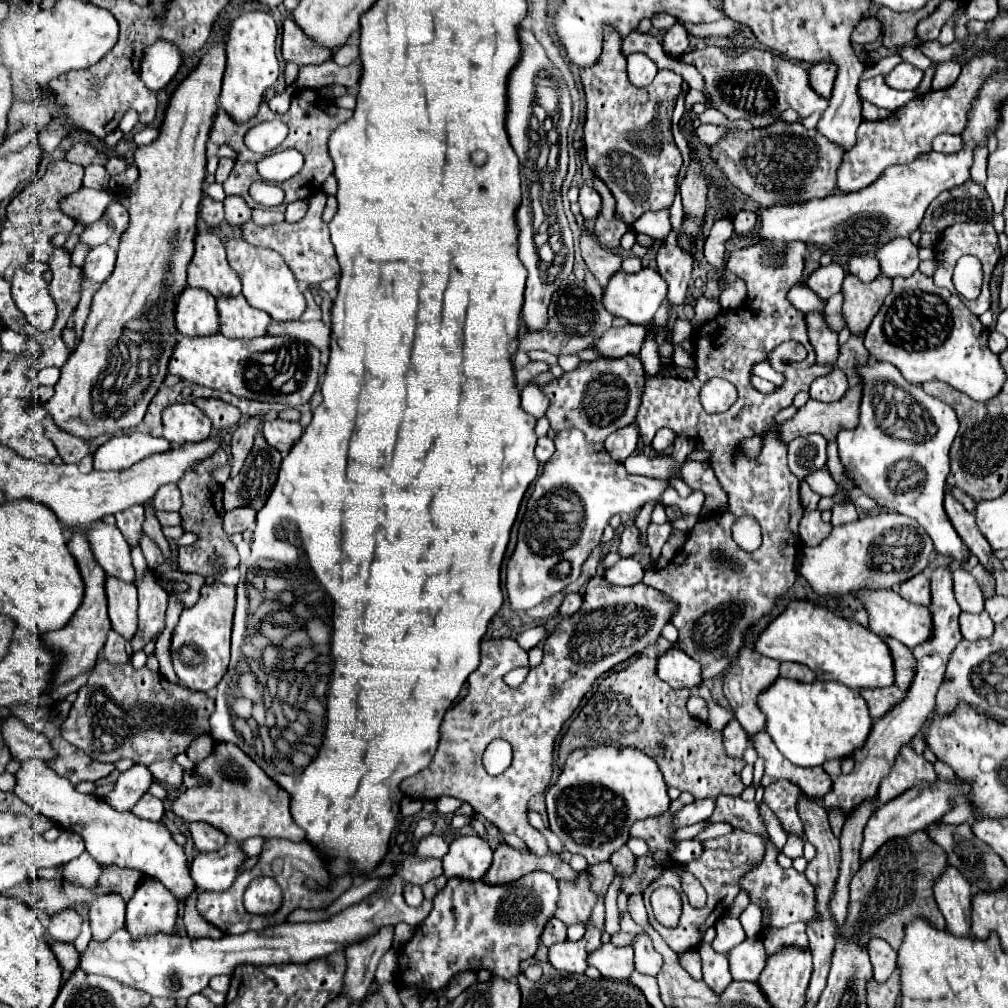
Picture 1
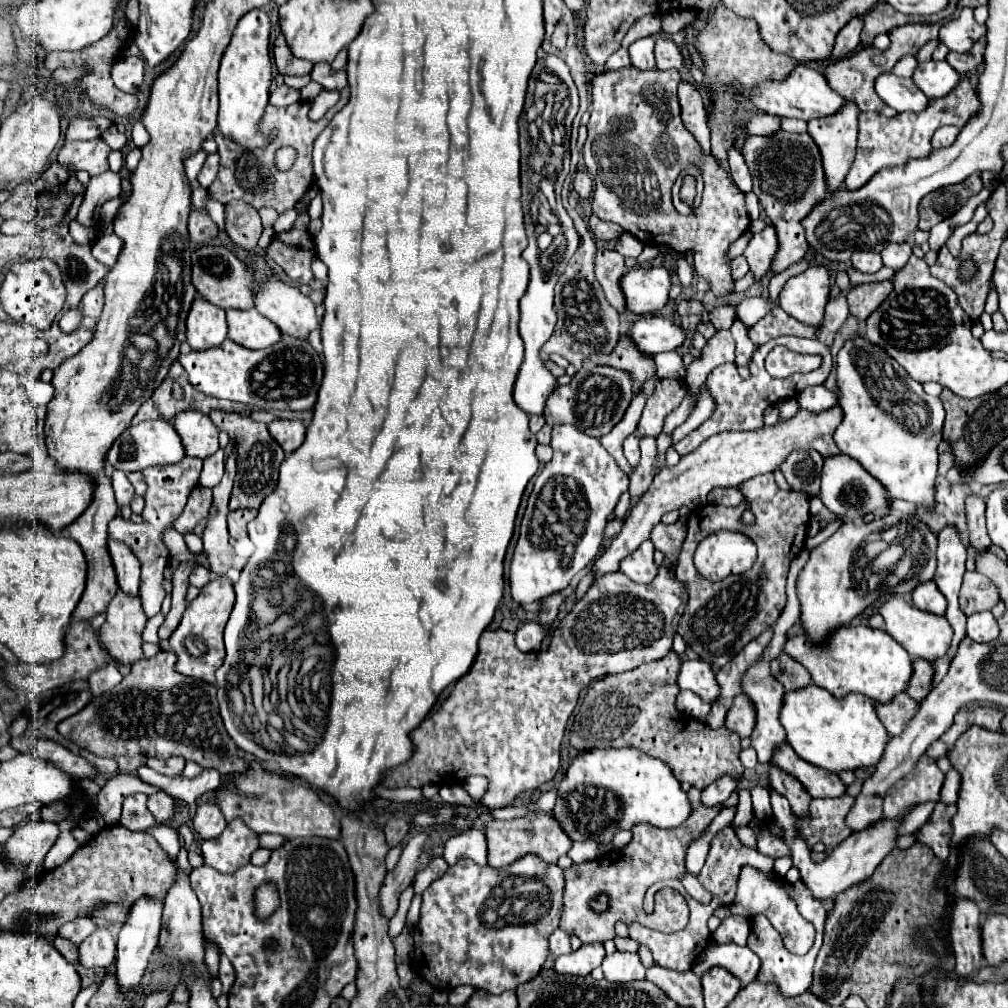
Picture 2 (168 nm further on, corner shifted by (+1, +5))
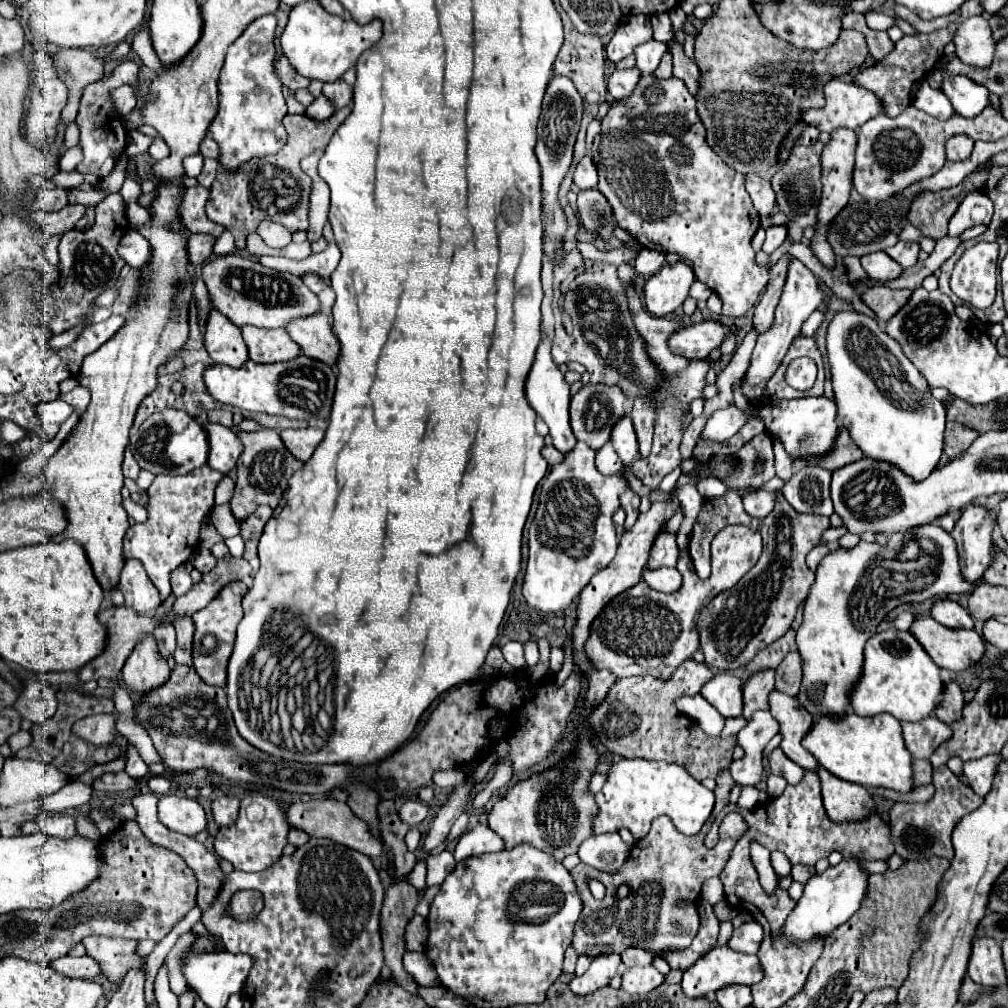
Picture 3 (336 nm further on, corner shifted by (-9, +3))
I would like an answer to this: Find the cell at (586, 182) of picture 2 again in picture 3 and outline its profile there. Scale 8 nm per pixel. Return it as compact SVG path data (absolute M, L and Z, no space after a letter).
M586 155L574 169L574 185L578 189L596 189L598 187L598 175L596 165L590 155Z

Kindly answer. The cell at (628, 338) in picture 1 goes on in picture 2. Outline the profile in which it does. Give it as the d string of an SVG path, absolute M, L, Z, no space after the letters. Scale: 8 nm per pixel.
M652 315L652 317L642 317L636 323L632 323L626 337L642 353L654 355L654 353L678 349L684 343L686 333L680 327L676 327L670 319Z

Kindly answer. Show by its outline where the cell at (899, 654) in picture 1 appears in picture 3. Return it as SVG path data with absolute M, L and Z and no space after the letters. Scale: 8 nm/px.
M948 681L948 683L946 683L946 689L944 689L942 705L936 709L934 715L936 715L942 723L952 725L954 721L960 719L962 709L964 709L964 697L962 697L962 691L960 691L960 687L958 687L954 681Z

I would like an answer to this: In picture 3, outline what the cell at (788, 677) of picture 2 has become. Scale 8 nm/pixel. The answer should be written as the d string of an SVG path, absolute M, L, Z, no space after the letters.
M788 653L784 661L776 667L776 689L786 695L796 695L802 681L802 659L800 653Z

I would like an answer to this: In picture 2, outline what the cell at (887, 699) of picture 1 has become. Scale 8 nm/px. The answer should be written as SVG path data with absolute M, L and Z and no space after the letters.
M906 691L894 695L892 701L888 703L876 703L878 719L892 737L902 733L904 725L914 717L916 711L918 711L918 703Z

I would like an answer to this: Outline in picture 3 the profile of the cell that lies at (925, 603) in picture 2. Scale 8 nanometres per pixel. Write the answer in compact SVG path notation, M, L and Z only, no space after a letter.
M940 599L932 605L932 617L950 629L974 629L972 615L952 599Z

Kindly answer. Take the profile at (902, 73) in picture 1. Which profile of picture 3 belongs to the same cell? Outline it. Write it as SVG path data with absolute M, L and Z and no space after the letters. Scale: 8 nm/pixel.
M964 75L946 77L942 91L944 95L948 95L956 113L962 117L976 117L988 105L988 89L970 81Z

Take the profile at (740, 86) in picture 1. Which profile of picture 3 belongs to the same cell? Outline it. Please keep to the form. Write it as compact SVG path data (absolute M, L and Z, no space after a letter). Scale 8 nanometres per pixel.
M832 79L832 81L828 81L828 85L824 89L824 95L826 95L826 105L822 109L808 109L808 113L804 113L804 121L806 121L806 125L814 125L814 127L818 127L820 131L826 131L826 133L832 133L840 127L856 131L868 119L886 113L884 103L872 91L868 91L864 87L858 87L856 83L844 83L840 79Z

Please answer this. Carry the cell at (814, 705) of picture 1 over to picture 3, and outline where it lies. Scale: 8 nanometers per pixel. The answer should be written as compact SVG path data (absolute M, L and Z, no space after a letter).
M848 713L836 721L820 717L820 721L812 725L808 737L804 737L804 747L826 771L844 781L874 789L884 787L898 793L914 789L912 757L902 739L902 725L892 715L882 713L880 717L860 717L856 713Z

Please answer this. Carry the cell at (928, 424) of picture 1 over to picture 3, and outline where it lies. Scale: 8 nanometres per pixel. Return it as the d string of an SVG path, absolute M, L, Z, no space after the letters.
M838 311L826 331L826 359L832 371L838 421L850 431L850 437L856 441L856 445L860 445L864 455L870 459L900 465L900 469L914 477L914 481L928 477L928 473L936 469L942 455L946 409L942 401L932 397L928 383L904 357L900 345L896 345L896 341L874 319L856 311Z

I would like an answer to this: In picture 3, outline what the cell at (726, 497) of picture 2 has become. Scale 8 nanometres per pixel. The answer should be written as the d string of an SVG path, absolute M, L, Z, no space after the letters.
M754 491L744 497L746 513L758 519L764 519L766 515L770 515L774 509L774 503L776 503L776 493L768 493L768 491Z

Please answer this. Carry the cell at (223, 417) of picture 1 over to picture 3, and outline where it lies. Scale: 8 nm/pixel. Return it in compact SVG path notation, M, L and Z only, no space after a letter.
M260 429L254 433L236 433L244 445L244 453L238 461L238 477L236 477L236 487L234 487L234 497L230 501L232 515L238 521L244 521L248 515L252 515L260 505L270 505L276 509L282 493L288 487L288 479L292 477L294 471L302 467L296 457L284 447L278 431L274 429Z

